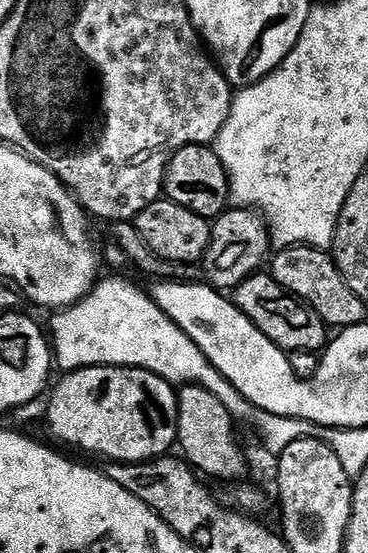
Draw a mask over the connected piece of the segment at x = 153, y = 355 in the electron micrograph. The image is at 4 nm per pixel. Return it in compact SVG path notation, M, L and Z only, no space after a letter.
M104 280L80 302L58 311L49 324L53 359L62 373L98 366L146 368L174 386L198 384L205 388L219 398L235 420L254 415L253 405L223 378L197 343L171 322L145 288L136 288L129 280Z

